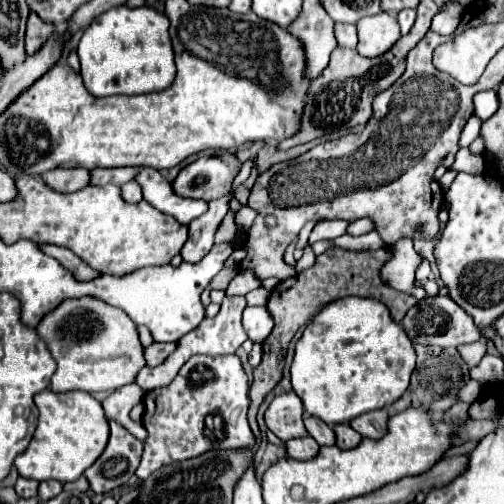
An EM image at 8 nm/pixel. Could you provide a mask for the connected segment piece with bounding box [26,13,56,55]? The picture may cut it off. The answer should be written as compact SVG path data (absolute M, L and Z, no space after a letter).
M30 13L26 29L26 53L34 55L54 31L56 31L54 25L46 25L46 21L42 21L36 13Z

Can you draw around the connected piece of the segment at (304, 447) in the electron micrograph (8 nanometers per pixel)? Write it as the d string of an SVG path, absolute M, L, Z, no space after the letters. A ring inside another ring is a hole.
M308 435L308 437L302 437L302 439L286 441L286 449L288 449L288 457L298 459L298 461L306 461L306 459L312 459L318 453L320 445L316 443L316 439L312 439Z

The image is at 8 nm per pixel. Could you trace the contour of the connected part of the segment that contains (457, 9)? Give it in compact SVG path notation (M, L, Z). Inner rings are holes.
M450 5L450 9L446 7L442 13L438 13L434 19L432 19L432 31L443 36L450 36L458 23L460 23L460 17L462 17L462 7L460 5Z

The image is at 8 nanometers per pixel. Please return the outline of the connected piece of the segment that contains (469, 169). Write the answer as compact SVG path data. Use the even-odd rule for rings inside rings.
M462 147L450 169L466 171L466 173L482 173L484 171L484 159L482 159L482 155L472 153L468 147Z

